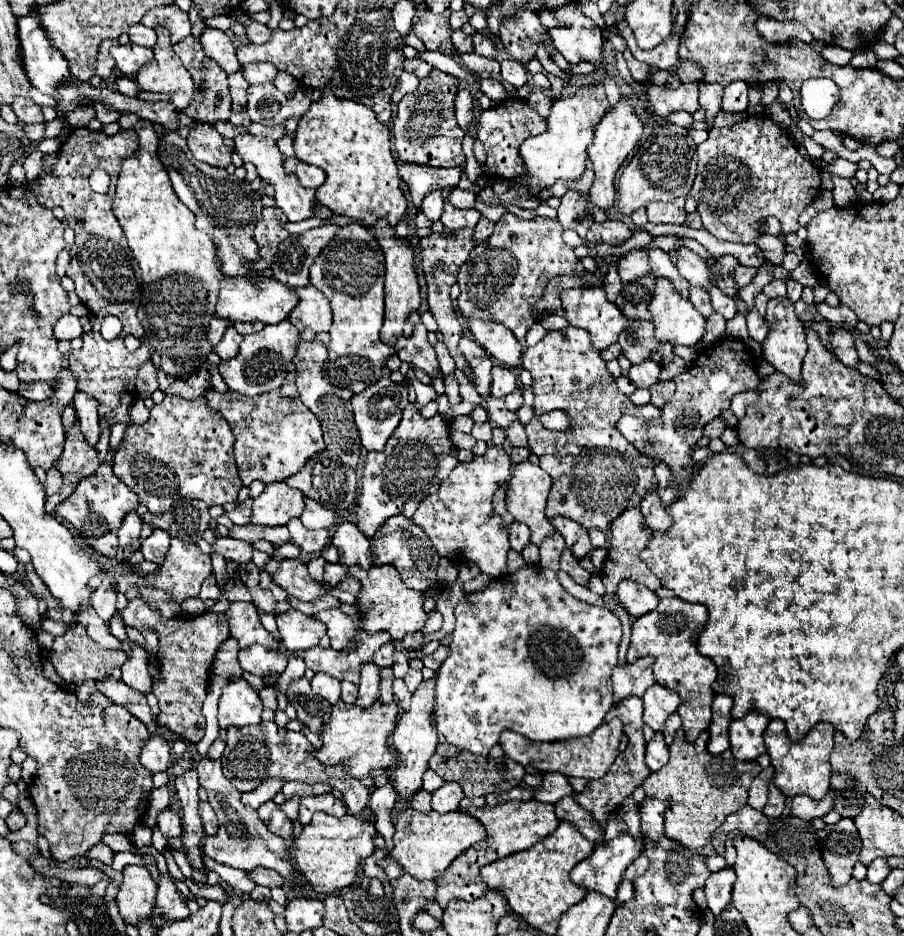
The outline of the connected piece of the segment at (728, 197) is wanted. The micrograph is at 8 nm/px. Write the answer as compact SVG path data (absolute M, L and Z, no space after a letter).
M750 116L732 128L714 128L708 140L698 146L698 158L698 176L694 180L690 196L698 202L698 212L702 216L704 228L718 240L750 244L760 234L760 220L770 216L776 216L780 220L784 234L796 232L800 228L800 212L820 192L820 170L798 154L798 148L790 140L788 132L776 126L768 116Z

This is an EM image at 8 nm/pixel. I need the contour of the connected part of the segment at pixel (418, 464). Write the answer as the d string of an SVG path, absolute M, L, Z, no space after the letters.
M412 404L404 408L400 426L388 440L382 452L368 452L362 472L362 492L356 508L356 526L370 538L386 518L402 512L408 500L424 500L438 490L440 482L458 464L458 448L448 436L448 422L436 414L434 418L424 418Z

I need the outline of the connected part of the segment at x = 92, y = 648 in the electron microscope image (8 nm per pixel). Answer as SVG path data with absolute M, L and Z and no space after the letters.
M72 626L68 634L60 636L54 640L54 646L50 650L50 660L54 664L54 670L58 676L62 676L68 684L82 684L86 680L98 680L104 676L110 676L116 666L122 666L126 662L126 652L124 650L106 650L100 644L96 644L84 626Z

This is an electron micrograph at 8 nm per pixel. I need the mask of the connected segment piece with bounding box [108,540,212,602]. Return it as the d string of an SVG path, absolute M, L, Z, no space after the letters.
M172 540L170 542L170 550L166 554L166 560L162 564L162 568L154 574L148 574L146 578L140 578L140 576L130 576L130 574L116 574L116 576L108 576L110 580L114 578L120 586L120 592L126 592L128 586L156 586L156 588L162 588L164 592L168 592L176 602L184 602L186 598L190 596L198 596L200 592L200 584L210 576L212 572L212 566L210 566L210 556L208 554L202 554L200 549L194 542L184 542L183 540Z

